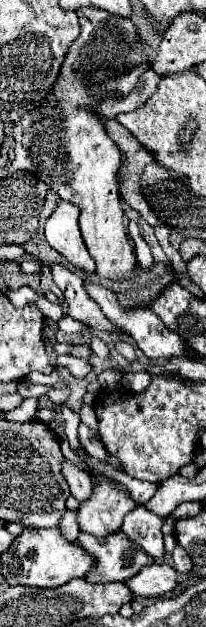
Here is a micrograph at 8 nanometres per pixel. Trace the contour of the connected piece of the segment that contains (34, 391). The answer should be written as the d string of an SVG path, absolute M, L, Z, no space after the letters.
M20 380L20 382L18 382L18 394L24 396L24 398L40 398L44 396L44 394L48 394L51 389L52 387L49 386L32 384L32 382L28 382L28 380Z

